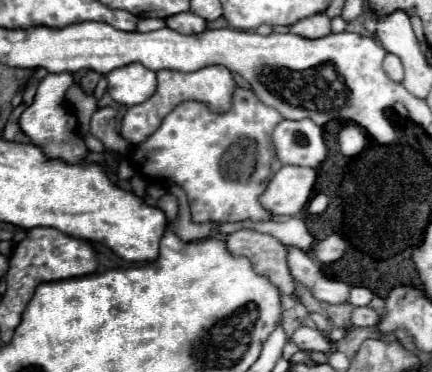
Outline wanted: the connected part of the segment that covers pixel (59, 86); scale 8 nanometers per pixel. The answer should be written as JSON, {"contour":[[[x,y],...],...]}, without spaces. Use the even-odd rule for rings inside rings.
{"contour":[[[48,73],[36,89],[34,103],[30,107],[26,107],[20,117],[20,127],[32,139],[32,143],[40,145],[48,157],[60,157],[66,163],[80,163],[88,151],[84,141],[80,137],[76,137],[76,117],[70,113],[70,109],[62,107],[62,105],[66,105],[64,93],[74,83],[76,81],[74,81],[72,73],[58,73],[58,75]]]}

